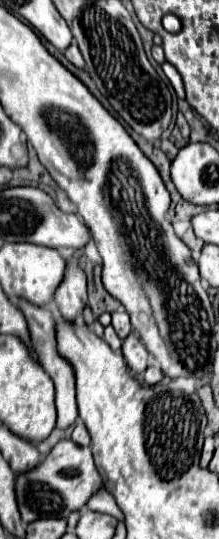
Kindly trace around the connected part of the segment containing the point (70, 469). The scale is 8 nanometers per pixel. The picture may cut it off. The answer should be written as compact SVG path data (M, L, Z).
M72 440L58 442L42 464L16 478L16 498L22 522L38 518L68 518L70 512L80 512L86 502L102 488L102 478L94 466L88 446L78 446Z

